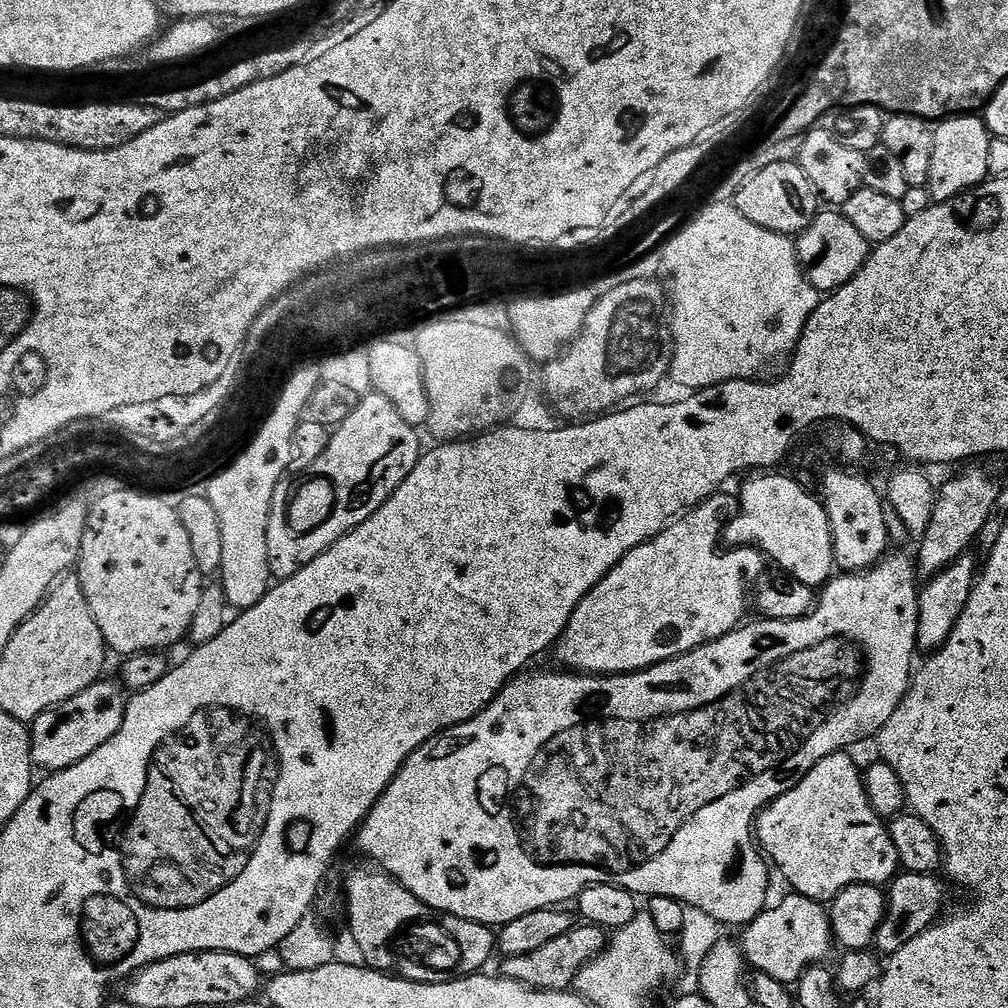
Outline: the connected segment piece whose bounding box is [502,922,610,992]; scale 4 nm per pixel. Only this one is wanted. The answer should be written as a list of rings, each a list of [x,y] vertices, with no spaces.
[[[584,922],[574,926],[562,938],[556,938],[554,942],[546,942],[546,946],[541,946],[530,954],[507,957],[503,961],[502,972],[508,979],[525,984],[527,988],[537,988],[543,992],[562,992],[571,989],[576,983],[577,974],[590,961],[603,954],[609,939],[609,933],[605,929]]]

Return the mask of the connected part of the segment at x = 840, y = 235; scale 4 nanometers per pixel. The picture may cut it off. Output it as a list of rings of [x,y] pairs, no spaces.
[[[824,210],[816,217],[816,221],[794,240],[796,256],[800,259],[800,266],[804,270],[804,277],[815,286],[816,291],[821,294],[836,292],[862,266],[867,262],[870,255],[868,239],[862,234],[862,230],[854,227],[854,222],[845,218],[843,211]]]

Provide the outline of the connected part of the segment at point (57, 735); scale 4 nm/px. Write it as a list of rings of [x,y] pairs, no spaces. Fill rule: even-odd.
[[[101,678],[82,694],[70,698],[57,708],[51,708],[31,721],[30,735],[32,738],[32,763],[37,769],[45,768],[45,773],[61,772],[78,762],[82,762],[94,750],[98,750],[118,730],[124,721],[126,692],[119,683],[109,678]]]

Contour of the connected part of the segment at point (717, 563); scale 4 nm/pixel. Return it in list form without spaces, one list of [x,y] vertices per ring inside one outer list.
[[[717,494],[712,496],[704,501],[703,504],[699,504],[697,508],[693,508],[692,511],[685,512],[679,520],[673,520],[653,540],[647,540],[642,546],[630,550],[630,554],[626,554],[622,558],[622,562],[618,562],[618,566],[614,566],[614,570],[610,570],[610,574],[606,578],[602,578],[602,582],[598,582],[598,586],[594,586],[590,590],[590,594],[586,594],[586,598],[582,598],[582,602],[576,607],[574,614],[570,618],[566,630],[560,635],[559,640],[554,645],[556,660],[560,663],[557,665],[563,666],[565,669],[577,674],[595,674],[598,676],[623,676],[626,672],[642,672],[645,668],[653,668],[655,664],[672,660],[675,656],[693,652],[698,646],[709,644],[712,640],[722,638],[745,623],[744,607],[747,604],[749,607],[750,604],[748,580],[756,580],[763,574],[766,560],[760,549],[755,546],[732,546],[729,552],[723,552],[720,549],[720,536],[722,540],[728,525],[732,523],[738,511],[737,497],[735,495],[724,495]]]

